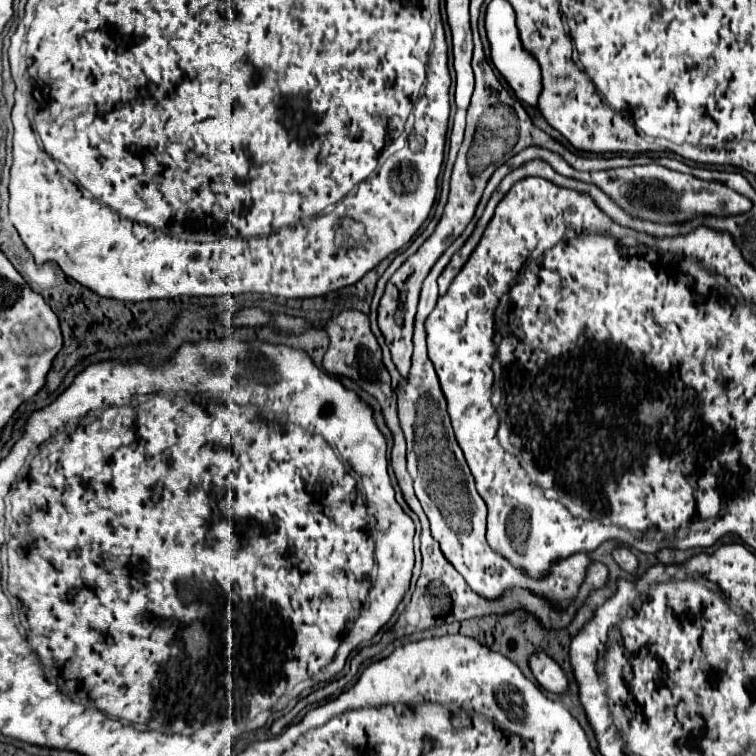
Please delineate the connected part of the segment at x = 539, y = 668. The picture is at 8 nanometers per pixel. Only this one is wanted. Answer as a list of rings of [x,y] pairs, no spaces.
[[[538,653],[538,655],[530,657],[530,669],[532,669],[534,677],[538,679],[538,683],[546,691],[564,693],[568,689],[568,685],[570,685],[570,679],[568,679],[566,671],[544,653]]]

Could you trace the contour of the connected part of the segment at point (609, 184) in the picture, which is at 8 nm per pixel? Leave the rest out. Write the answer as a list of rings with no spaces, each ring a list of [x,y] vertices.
[[[536,145],[522,149],[518,155],[514,155],[508,161],[508,165],[510,165],[510,169],[516,169],[518,165],[522,165],[534,157],[542,157],[544,161],[550,161],[550,165],[554,165],[554,169],[558,169],[558,173],[562,173],[566,177],[578,177],[580,181],[590,181],[590,183],[598,185],[604,193],[610,193],[610,197],[614,197],[614,201],[618,201],[618,205],[622,205],[624,209],[630,209],[632,215],[640,215],[644,219],[658,221],[658,223],[688,221],[696,213],[738,215],[738,213],[746,213],[752,209],[752,201],[748,197],[736,193],[734,189],[726,187],[724,183],[704,181],[704,179],[698,179],[698,177],[692,177],[686,173],[678,173],[678,171],[660,167],[660,165],[634,165],[634,167],[618,167],[618,169],[606,169],[606,171],[576,171],[564,161],[564,157],[560,153],[554,153],[550,149],[542,149]]]

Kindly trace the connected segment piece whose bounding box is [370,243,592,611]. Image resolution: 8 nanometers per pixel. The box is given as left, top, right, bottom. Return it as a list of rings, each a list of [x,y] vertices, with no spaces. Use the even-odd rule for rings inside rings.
[[[454,243],[438,259],[438,265],[434,265],[434,269],[430,271],[430,277],[426,277],[426,281],[424,281],[422,297],[420,297],[418,313],[416,313],[414,355],[412,355],[412,369],[410,369],[408,379],[400,377],[400,373],[396,371],[396,367],[390,359],[390,351],[384,343],[384,337],[382,337],[378,325],[376,325],[376,319],[374,319],[376,315],[374,313],[370,315],[372,333],[376,335],[376,339],[382,347],[382,361],[388,369],[388,373],[392,375],[392,389],[398,397],[400,427],[402,427],[406,443],[408,443],[408,473],[414,477],[416,497],[420,499],[424,513],[430,519],[432,537],[440,543],[444,557],[466,579],[466,583],[470,585],[472,591],[476,591],[480,597],[486,597],[488,601],[496,601],[506,591],[526,589],[526,591],[542,597],[544,601],[548,601],[552,605],[552,609],[562,611],[570,605],[572,599],[576,599],[578,589],[586,579],[586,571],[588,571],[592,559],[586,553],[578,553],[578,555],[570,557],[570,561],[562,561],[562,565],[554,565],[554,573],[550,573],[550,577],[546,581],[534,581],[534,579],[524,577],[504,557],[498,557],[494,553],[494,549],[490,549],[490,545],[486,543],[486,503],[478,495],[478,491],[474,487],[474,477],[472,477],[472,473],[466,465],[462,449],[458,447],[458,443],[454,439],[450,417],[448,417],[448,411],[446,411],[446,399],[444,399],[444,393],[440,389],[436,371],[434,371],[434,367],[432,367],[430,359],[426,355],[424,321],[432,313],[432,309],[436,307],[436,301],[438,301],[436,279],[442,273],[442,269],[448,265],[452,253],[458,247],[460,245]]]

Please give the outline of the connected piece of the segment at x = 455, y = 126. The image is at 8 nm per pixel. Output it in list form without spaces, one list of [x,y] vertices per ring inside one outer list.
[[[458,109],[452,123],[452,135],[450,141],[462,141],[464,139],[464,125],[466,125],[466,111]]]

